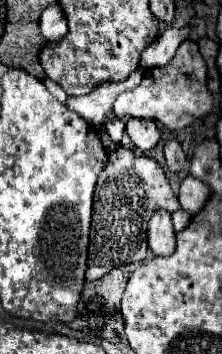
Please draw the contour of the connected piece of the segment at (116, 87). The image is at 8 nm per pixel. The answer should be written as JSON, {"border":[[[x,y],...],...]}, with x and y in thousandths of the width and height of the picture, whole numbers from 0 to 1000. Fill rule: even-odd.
{"border":[[[617,192],[572,226],[554,232],[464,232],[428,249],[428,260],[401,260],[383,271],[329,271],[329,277],[302,277],[302,305],[320,305],[329,316],[365,322],[419,362],[437,356],[464,356],[473,333],[500,322],[500,305],[509,305],[509,288],[518,277],[563,260],[563,254],[590,254],[608,243],[626,243],[644,220],[644,198]]]}

